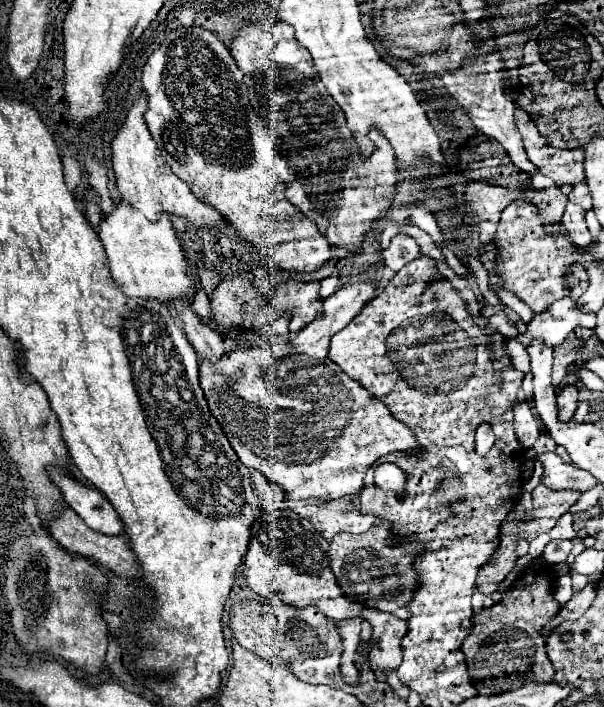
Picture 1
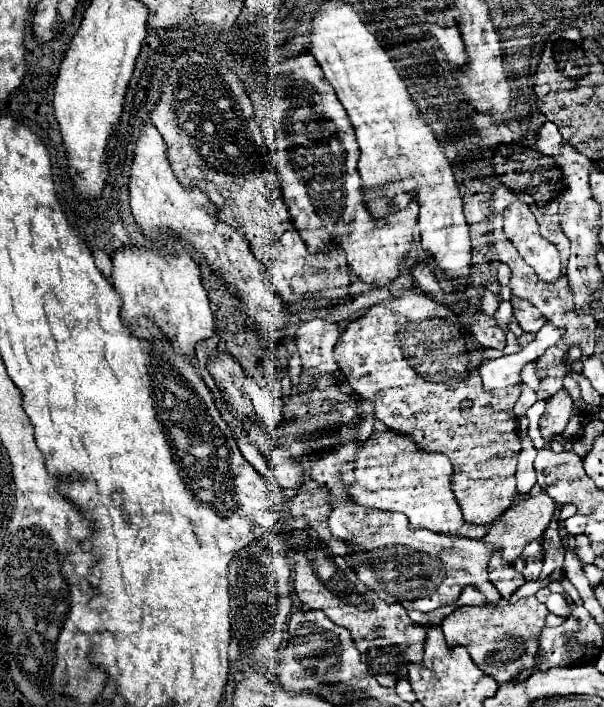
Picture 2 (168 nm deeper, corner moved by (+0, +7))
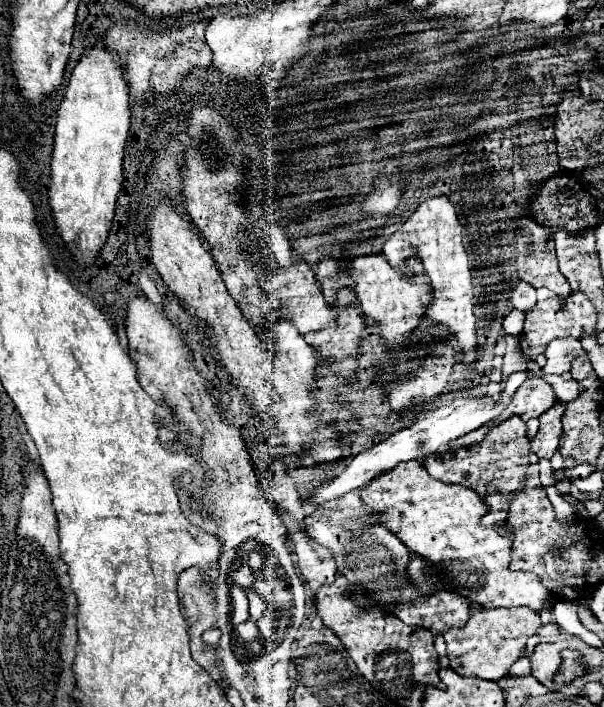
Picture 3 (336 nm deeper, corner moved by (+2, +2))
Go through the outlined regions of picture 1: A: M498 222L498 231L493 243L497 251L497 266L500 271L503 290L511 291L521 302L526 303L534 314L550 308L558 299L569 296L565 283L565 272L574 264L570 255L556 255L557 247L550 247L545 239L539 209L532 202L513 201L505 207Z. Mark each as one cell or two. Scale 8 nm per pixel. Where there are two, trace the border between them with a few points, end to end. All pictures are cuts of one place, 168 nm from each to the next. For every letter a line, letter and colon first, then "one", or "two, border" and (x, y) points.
A: one

